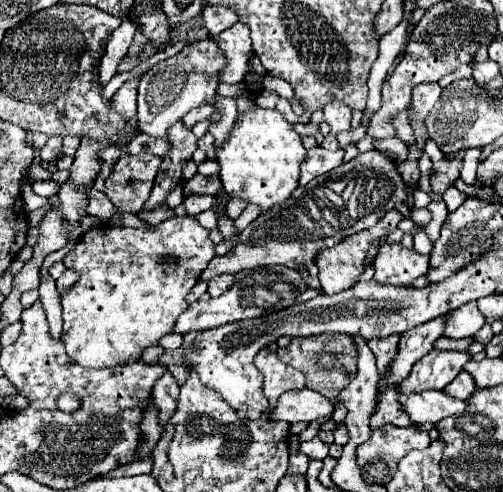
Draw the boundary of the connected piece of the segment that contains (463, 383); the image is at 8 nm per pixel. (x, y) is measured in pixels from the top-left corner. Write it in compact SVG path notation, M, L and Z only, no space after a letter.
M462 370L462 372L444 388L446 394L450 394L450 396L454 396L454 398L462 398L462 400L470 398L470 394L474 394L474 390L476 390L476 382L474 382L474 378L470 378L470 374L466 374L466 370Z

